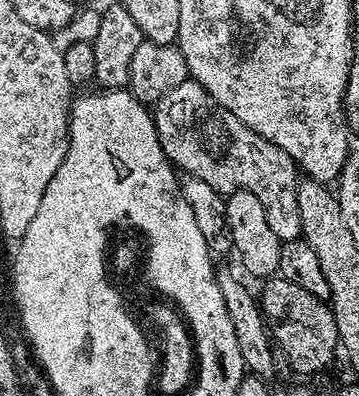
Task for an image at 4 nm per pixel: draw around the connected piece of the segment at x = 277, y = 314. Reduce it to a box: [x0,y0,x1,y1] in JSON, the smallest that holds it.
[257,278,341,376]

